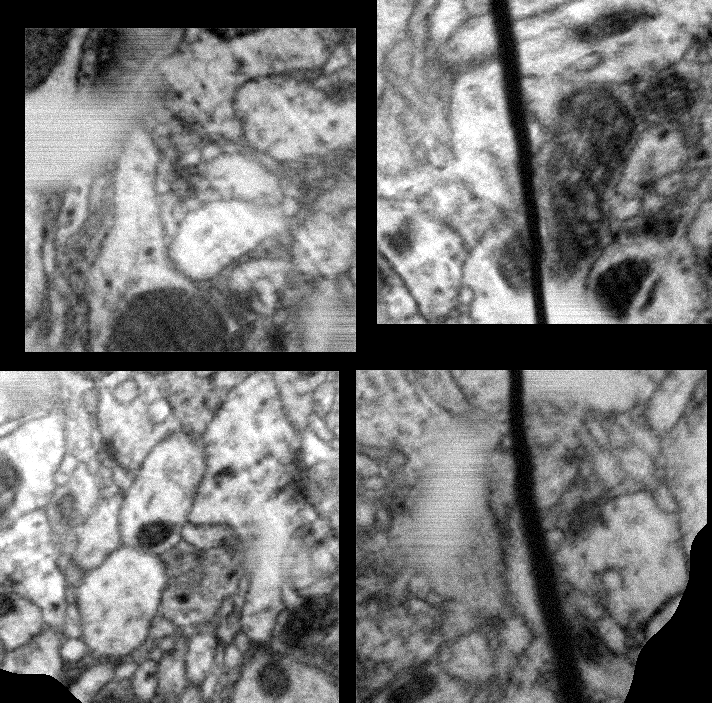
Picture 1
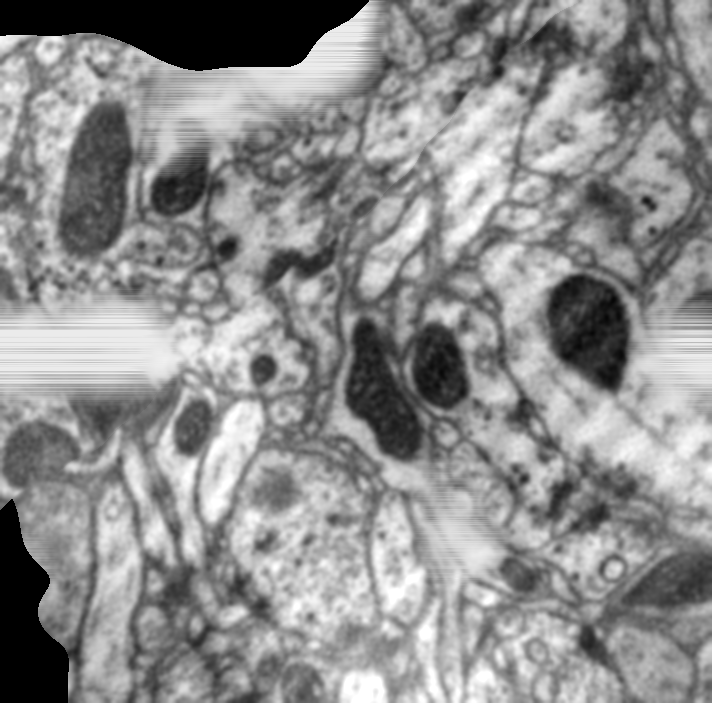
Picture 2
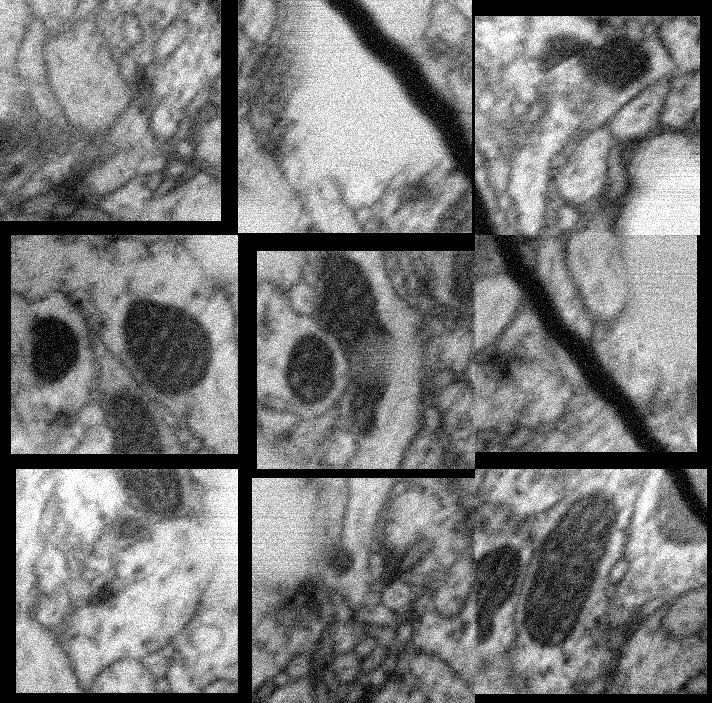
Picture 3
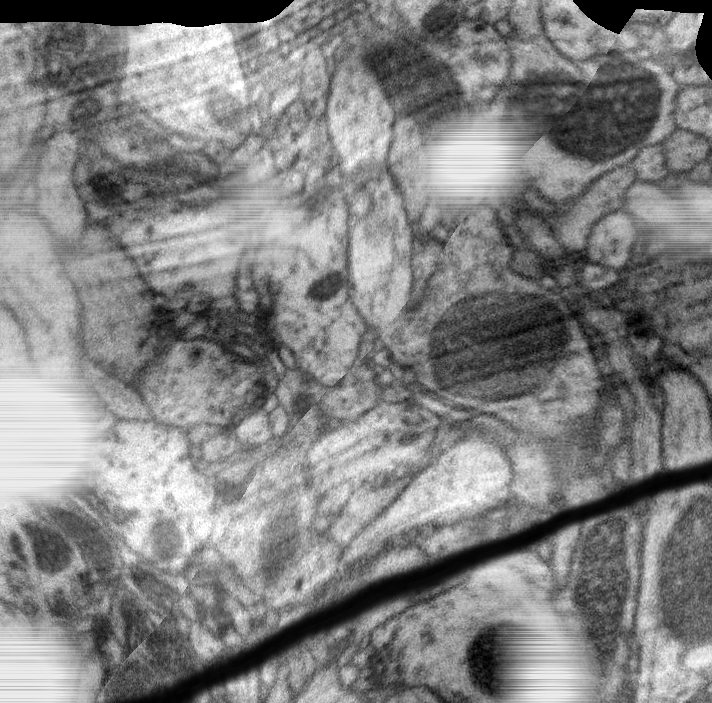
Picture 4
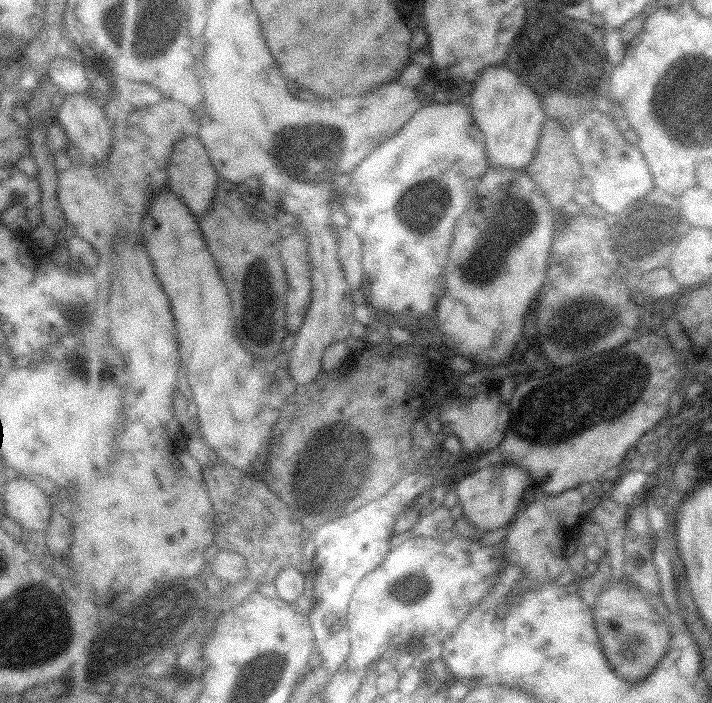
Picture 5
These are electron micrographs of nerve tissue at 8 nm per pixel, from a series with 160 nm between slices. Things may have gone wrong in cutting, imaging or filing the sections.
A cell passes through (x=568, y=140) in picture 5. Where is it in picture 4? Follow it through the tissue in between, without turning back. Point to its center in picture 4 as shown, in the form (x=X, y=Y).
(x=409, y=158)

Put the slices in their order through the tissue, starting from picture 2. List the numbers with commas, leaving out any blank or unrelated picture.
2, 3, 1, 4, 5

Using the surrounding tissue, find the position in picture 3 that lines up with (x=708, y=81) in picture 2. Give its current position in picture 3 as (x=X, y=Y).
(x=28, y=602)

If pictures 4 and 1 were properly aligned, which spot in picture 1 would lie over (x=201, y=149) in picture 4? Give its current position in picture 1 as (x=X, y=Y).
(x=308, y=631)

